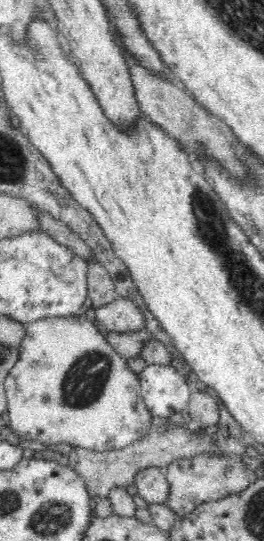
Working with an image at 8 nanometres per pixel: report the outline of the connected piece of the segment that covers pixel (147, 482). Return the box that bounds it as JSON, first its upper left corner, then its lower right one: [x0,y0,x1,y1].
[134,467,168,504]

